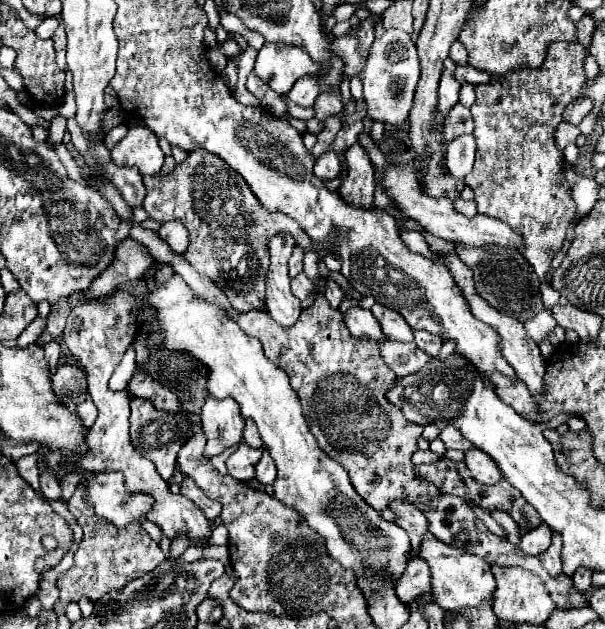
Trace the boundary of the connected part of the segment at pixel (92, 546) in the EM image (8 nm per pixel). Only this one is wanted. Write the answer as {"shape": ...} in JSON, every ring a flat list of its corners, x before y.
{"shape":[[87,502,73,504,71,512,77,524,83,528,83,540,77,550,77,562,73,562,73,566,57,578,61,602,79,602,81,598,87,598,95,604,105,594,123,590,129,582,147,572,153,572,159,564,165,562,165,554,159,550,157,542,151,540,151,536,143,532,138,523,117,528,105,518,97,518]]}

